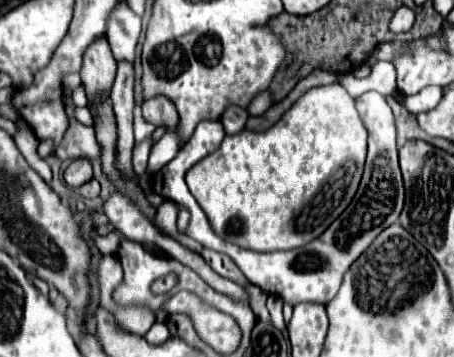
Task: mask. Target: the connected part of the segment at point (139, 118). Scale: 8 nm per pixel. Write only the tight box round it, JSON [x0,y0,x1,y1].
[135,107,155,143]

